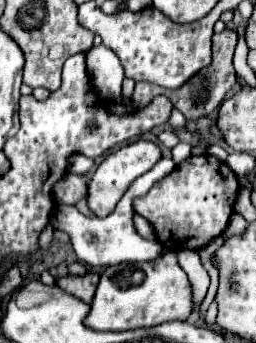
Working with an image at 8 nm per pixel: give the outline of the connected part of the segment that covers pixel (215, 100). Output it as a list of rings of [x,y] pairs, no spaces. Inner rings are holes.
[[[224,28],[220,34],[212,36],[212,62],[210,62],[210,66],[202,68],[198,74],[194,74],[194,78],[184,82],[178,90],[160,88],[160,86],[150,84],[150,82],[138,82],[136,88],[134,88],[134,94],[132,94],[132,104],[134,106],[146,106],[156,94],[164,94],[172,100],[174,108],[180,110],[186,116],[186,120],[200,120],[200,118],[208,116],[210,112],[214,112],[222,104],[226,94],[236,84],[236,72],[234,72],[234,66],[232,66],[234,48],[236,48],[236,32],[230,30],[230,28]]]

